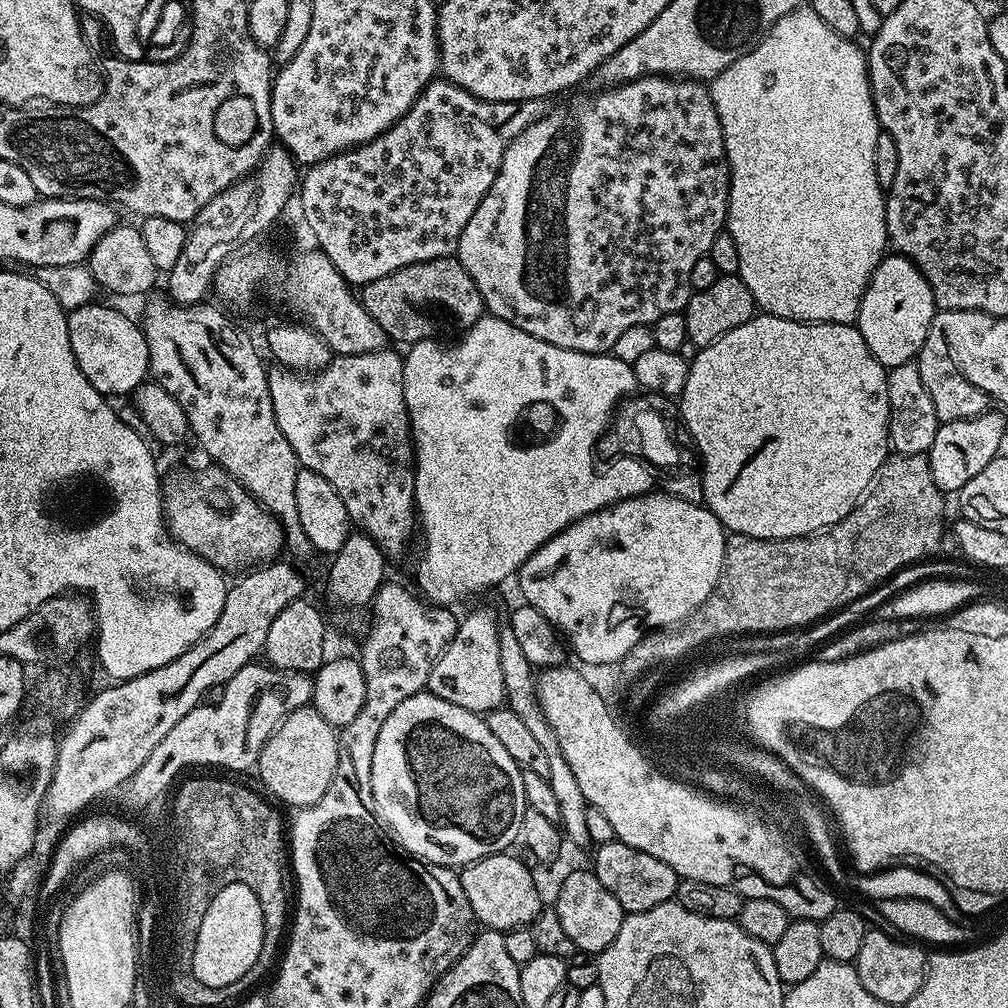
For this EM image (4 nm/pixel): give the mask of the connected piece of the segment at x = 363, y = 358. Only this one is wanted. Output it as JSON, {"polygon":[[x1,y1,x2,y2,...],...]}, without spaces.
{"polygon":[[385,346,381,352,371,352,370,354,333,355,329,364,322,370,311,374,291,372,288,368,279,366,268,368,268,385,270,386,272,405,274,406,274,418,278,422,278,430,282,430,286,442,290,442,297,460,300,461,300,467,309,468,318,474,322,474,322,478,326,478,326,482,330,482,330,486,334,486,334,490,338,490,338,498,342,498,342,506,346,506,346,514,352,519,353,525,359,531,365,532,384,551,385,557,388,558,402,555,408,548,408,539,411,538,412,532,414,536,418,528,416,491,414,490,414,482,416,481,414,445,412,442,412,425,408,423,408,411,406,410,404,391,402,390,403,369,404,362,401,353,399,351,397,353,391,352,391,347,388,346]]}

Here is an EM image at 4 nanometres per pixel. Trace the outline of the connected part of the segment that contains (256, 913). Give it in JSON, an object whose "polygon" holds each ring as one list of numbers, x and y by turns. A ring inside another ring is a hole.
{"polygon":[[243,884,226,885,220,891,220,900,206,913,204,932,200,932,196,948,196,976,208,984,228,984,236,976,246,974,262,950,264,919,259,900,250,887]]}

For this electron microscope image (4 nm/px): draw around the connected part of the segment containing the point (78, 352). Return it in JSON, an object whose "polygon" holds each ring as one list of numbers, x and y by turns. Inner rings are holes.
{"polygon":[[91,302,69,311,66,316,70,330,70,348,78,362,78,370,86,374,86,382,103,396,115,398,135,393,149,379,148,347,144,329,124,312]]}

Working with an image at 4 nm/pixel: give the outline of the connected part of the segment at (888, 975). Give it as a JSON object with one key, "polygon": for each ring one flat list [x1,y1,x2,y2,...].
{"polygon":[[870,930,866,938,862,938,862,946,854,961,856,973,858,978,862,978,862,986,866,986,866,990,870,990,874,998,882,998,882,1002,889,1006,903,1006,907,1000,914,998,914,994,918,994,928,970,928,956,922,949,915,948,920,947,915,943,897,938,891,931,885,931]]}

